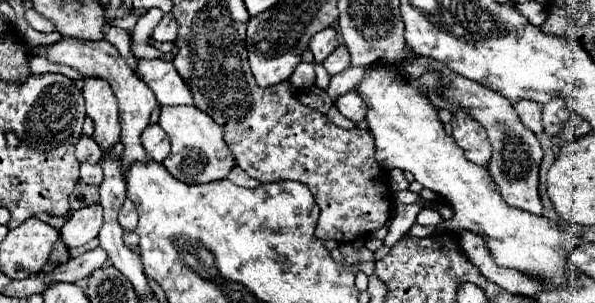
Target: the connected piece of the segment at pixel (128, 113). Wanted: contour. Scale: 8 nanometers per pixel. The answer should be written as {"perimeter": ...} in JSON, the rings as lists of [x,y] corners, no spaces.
{"perimeter":[[[61,40],[61,42],[51,44],[51,46],[39,46],[39,48],[35,48],[35,52],[49,58],[51,62],[61,62],[61,64],[73,66],[85,78],[103,78],[103,80],[107,80],[111,84],[111,88],[113,88],[113,92],[117,96],[117,102],[119,102],[121,142],[125,146],[125,152],[119,156],[119,160],[123,162],[123,174],[135,162],[149,162],[151,160],[147,156],[145,148],[141,146],[141,134],[149,124],[149,116],[151,116],[153,108],[157,106],[157,100],[155,100],[155,94],[151,92],[151,88],[147,88],[147,84],[139,76],[133,74],[133,70],[127,66],[127,62],[121,58],[121,54],[117,52],[117,48],[113,44],[109,44],[107,40],[97,40],[97,42]]]}

